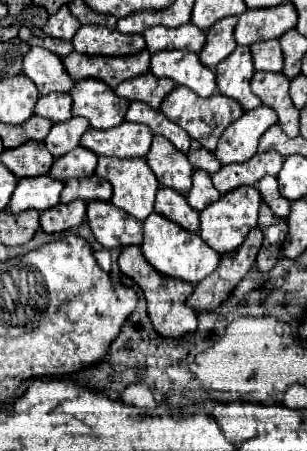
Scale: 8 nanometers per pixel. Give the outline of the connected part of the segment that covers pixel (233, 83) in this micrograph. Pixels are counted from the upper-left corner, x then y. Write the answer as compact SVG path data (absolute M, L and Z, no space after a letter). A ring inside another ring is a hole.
M237 47L227 59L215 67L217 89L221 95L235 99L245 111L251 111L261 105L261 99L251 93L249 81L253 77L253 59L249 47Z

